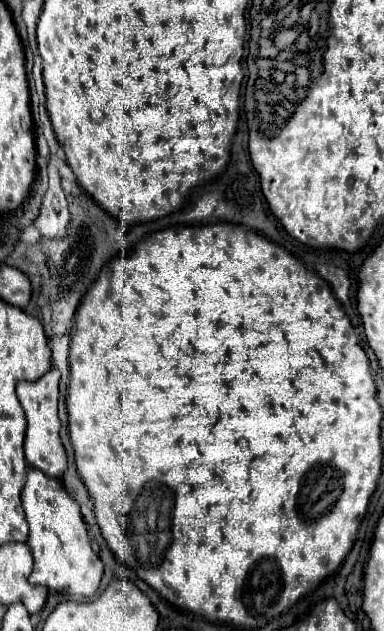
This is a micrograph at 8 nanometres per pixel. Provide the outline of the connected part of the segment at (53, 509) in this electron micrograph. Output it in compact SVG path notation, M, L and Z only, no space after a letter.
M37 468L27 470L27 482L21 500L29 522L27 544L33 554L33 570L29 574L29 582L73 596L93 596L103 576L103 562L91 548L79 504L65 492L57 478L45 476Z

